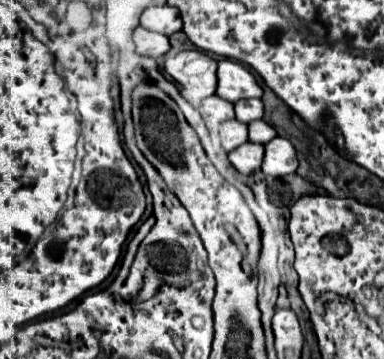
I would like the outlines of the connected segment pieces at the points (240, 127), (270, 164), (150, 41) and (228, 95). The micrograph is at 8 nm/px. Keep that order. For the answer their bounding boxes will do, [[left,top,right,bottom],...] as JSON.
[[220,120,248,152],[262,136,298,178],[134,26,170,58],[216,58,262,102]]

